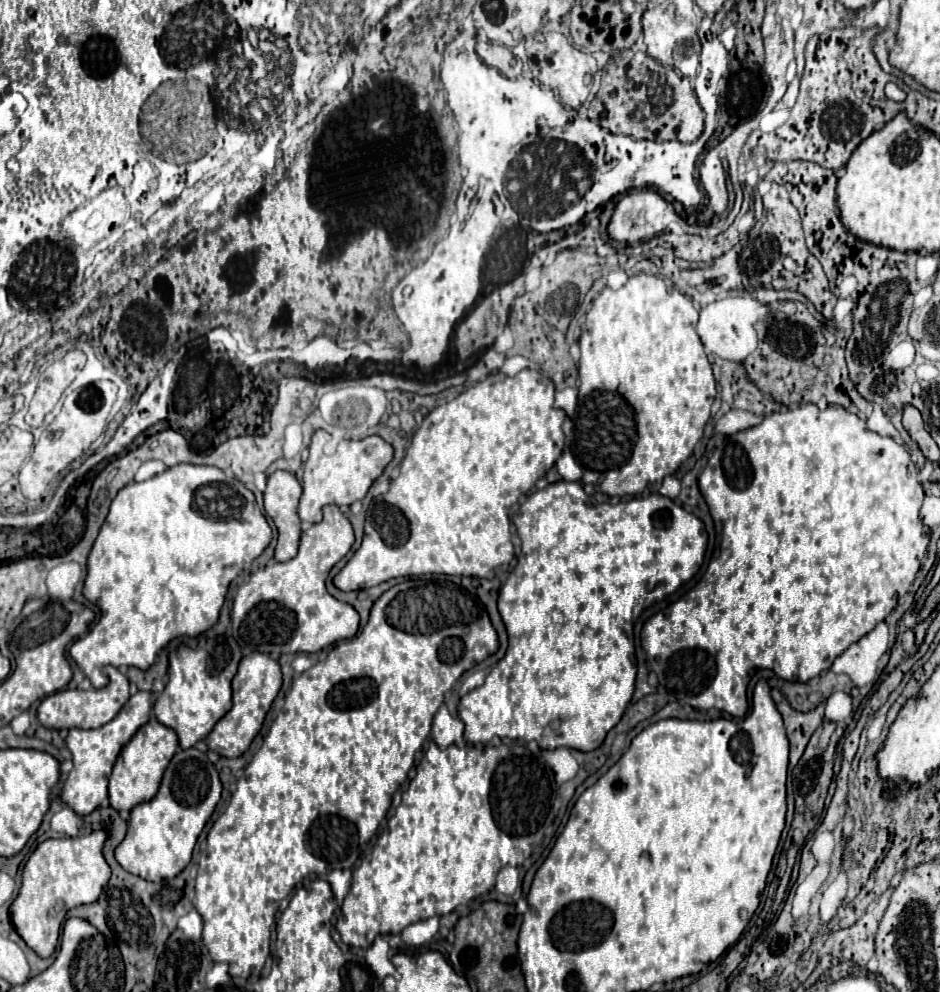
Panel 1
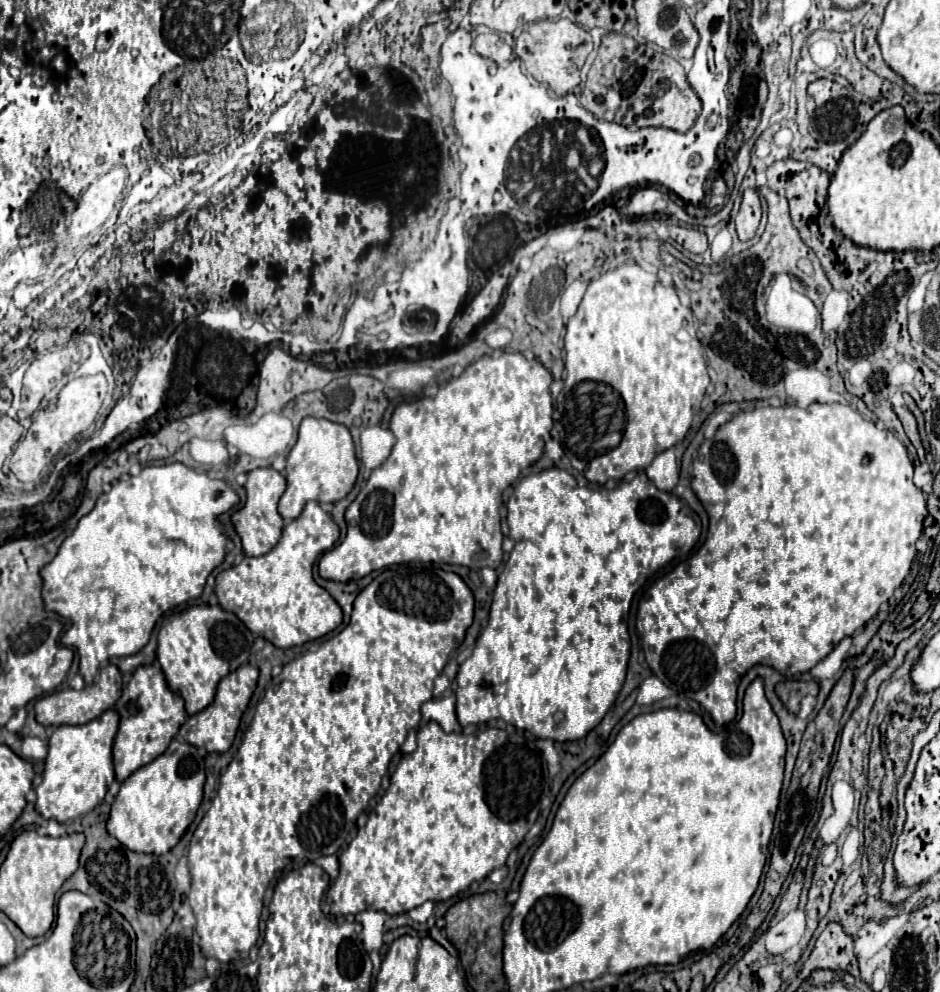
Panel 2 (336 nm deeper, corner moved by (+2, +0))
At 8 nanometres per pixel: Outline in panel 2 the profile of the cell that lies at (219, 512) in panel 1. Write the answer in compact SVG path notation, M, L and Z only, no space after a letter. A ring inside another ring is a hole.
M174 462L174 464L162 464L162 466L146 466L138 476L130 478L128 482L124 480L118 480L112 484L112 490L102 494L94 506L94 510L90 514L86 514L76 530L64 540L64 544L60 546L56 558L42 568L42 578L44 578L44 590L42 590L42 596L44 596L44 604L48 610L52 612L58 612L60 616L72 620L72 626L66 630L66 634L62 636L62 644L68 646L68 648L74 648L78 650L80 654L80 674L84 678L86 684L92 684L94 676L98 674L98 668L102 662L110 660L110 658L118 658L118 656L132 656L136 654L138 650L142 650L148 640L150 640L150 634L154 630L154 624L158 622L158 618L180 606L180 604L186 604L190 600L196 600L202 590L204 590L204 584L206 584L206 578L210 576L210 572L220 566L224 562L224 554L226 554L226 544L228 544L228 538L224 534L224 526L220 524L218 516L224 514L224 512L230 512L232 508L236 508L240 502L238 494L232 490L230 482L226 480L218 480L218 478L210 478L206 472L198 472L194 468L188 468L180 462Z

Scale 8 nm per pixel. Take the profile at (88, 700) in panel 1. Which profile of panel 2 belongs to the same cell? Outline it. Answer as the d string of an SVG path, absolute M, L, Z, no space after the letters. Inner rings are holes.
M106 664L100 668L96 680L92 682L92 686L86 686L84 690L58 690L52 694L46 694L42 698L36 700L34 710L36 710L36 720L42 726L60 726L60 724L86 724L94 718L98 718L102 712L106 712L108 708L112 708L116 704L116 700L120 698L122 692L122 674L114 664Z

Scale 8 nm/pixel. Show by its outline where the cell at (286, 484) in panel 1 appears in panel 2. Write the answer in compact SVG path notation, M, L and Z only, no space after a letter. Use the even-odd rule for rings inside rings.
M256 468L248 472L248 482L246 482L246 506L238 510L232 520L236 522L236 530L242 538L244 554L246 556L262 556L268 554L280 540L284 520L278 514L278 500L284 494L286 488L286 478L276 472L274 468Z

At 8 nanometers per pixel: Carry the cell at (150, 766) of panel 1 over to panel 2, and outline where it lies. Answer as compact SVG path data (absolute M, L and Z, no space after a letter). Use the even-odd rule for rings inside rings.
M140 666L122 690L122 696L114 708L120 714L120 728L114 738L112 756L116 780L122 784L132 772L136 772L136 768L142 768L148 764L148 760L156 760L156 756L168 748L168 740L178 734L180 724L184 724L188 716L184 710L184 700L168 688L162 670L156 666Z

